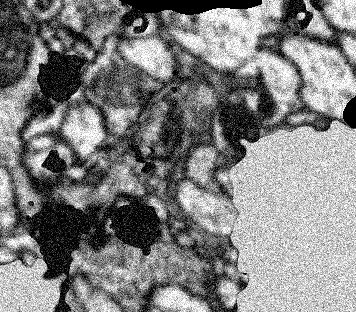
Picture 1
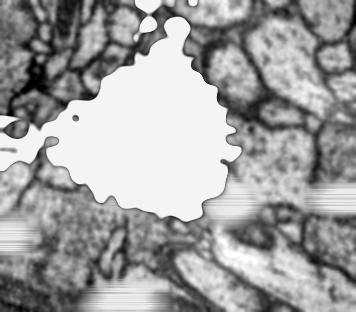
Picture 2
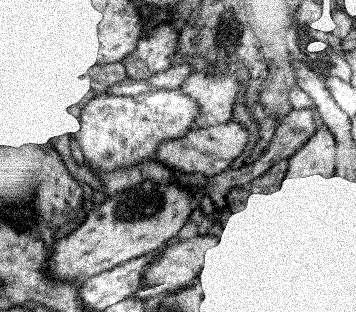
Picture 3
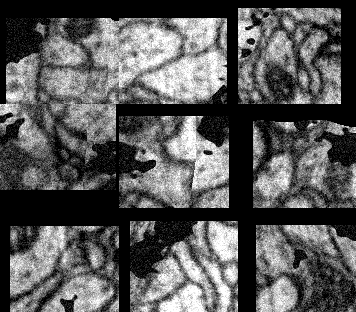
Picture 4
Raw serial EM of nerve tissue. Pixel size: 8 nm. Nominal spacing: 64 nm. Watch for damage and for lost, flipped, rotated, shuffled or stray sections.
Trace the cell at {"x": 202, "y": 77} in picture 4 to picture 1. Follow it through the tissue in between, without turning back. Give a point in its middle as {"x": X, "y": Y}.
{"x": 212, "y": 213}

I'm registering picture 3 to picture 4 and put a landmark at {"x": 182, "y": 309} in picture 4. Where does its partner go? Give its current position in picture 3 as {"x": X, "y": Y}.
{"x": 308, "y": 166}

